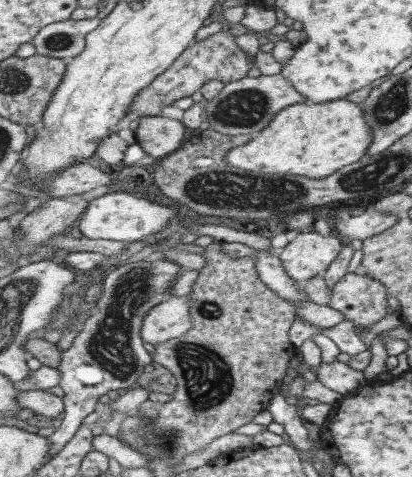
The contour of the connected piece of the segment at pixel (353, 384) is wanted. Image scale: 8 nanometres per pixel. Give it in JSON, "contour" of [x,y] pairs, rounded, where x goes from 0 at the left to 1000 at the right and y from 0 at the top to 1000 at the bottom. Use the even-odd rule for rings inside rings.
{"contour":[[[825,757],[801,761],[782,759],[767,769],[767,801],[825,822],[833,830],[876,809],[874,805],[888,795],[881,778],[862,776],[842,761]]]}

